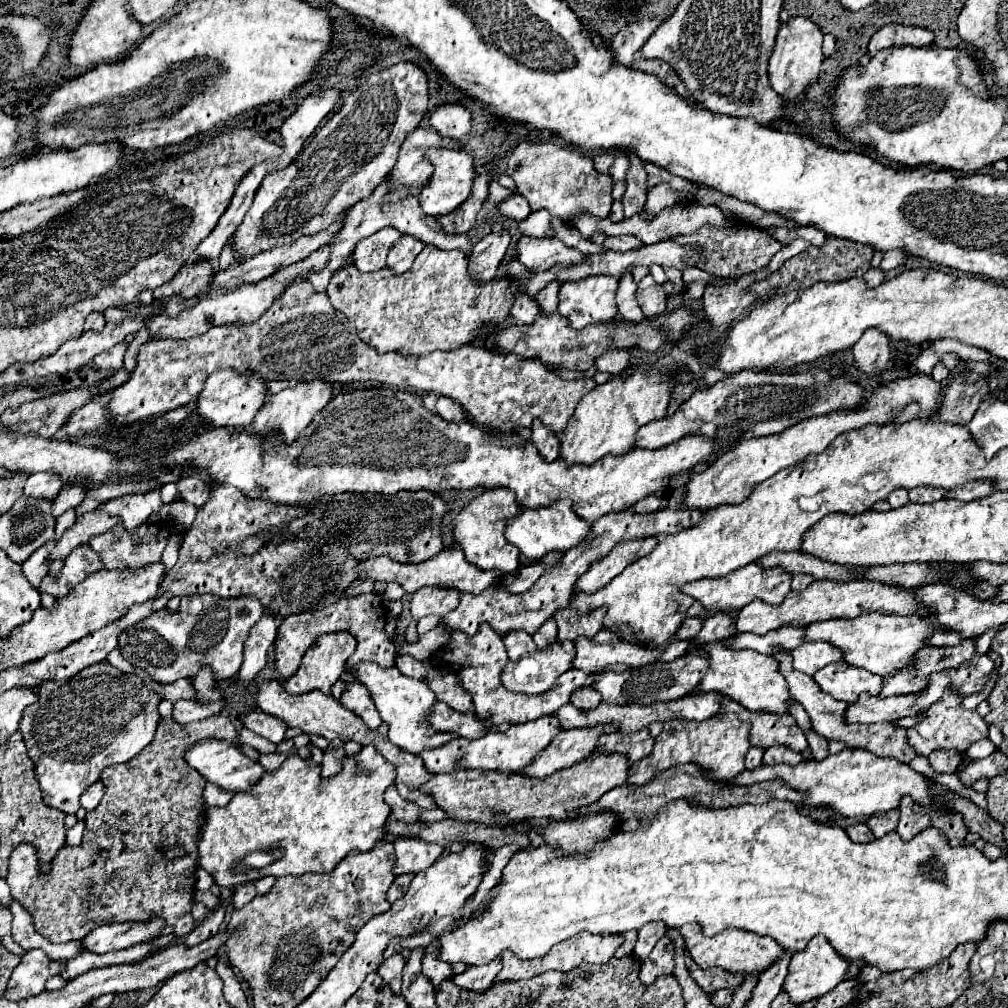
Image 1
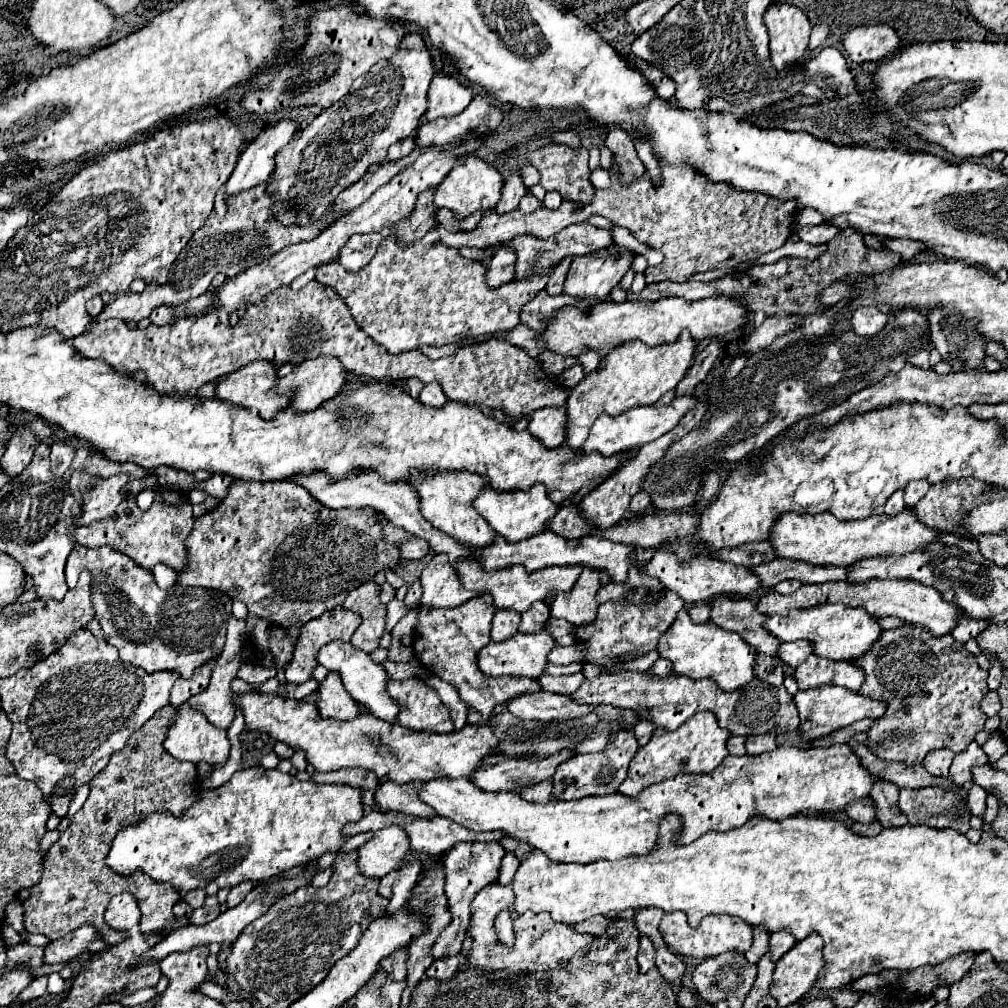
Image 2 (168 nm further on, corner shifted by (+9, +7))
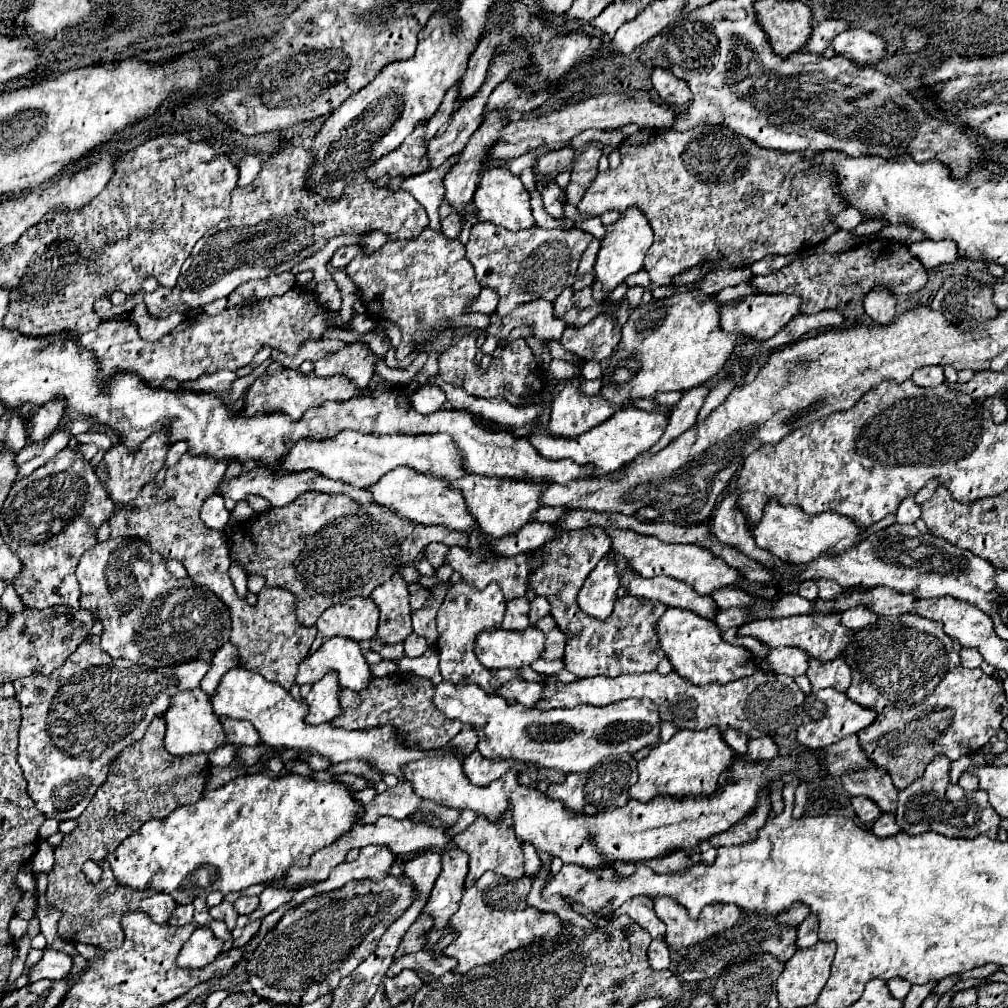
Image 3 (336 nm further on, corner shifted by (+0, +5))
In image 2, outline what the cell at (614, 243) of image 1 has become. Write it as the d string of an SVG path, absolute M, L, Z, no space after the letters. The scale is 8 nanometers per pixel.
M583 222L583 224L573 224L573 226L557 232L549 240L537 240L533 236L519 236L519 238L513 238L511 244L513 244L513 248L517 248L517 276L515 278L521 278L521 276L527 276L529 272L533 272L533 268L537 268L537 272L553 270L553 266L565 256L587 254L587 252L599 250L599 248L607 248L609 244L613 244L613 234L611 234L611 230L601 230L601 228L595 228L595 226Z

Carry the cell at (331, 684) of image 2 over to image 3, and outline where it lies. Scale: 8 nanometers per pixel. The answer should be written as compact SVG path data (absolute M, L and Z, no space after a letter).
M328 672L322 680L312 684L312 690L304 698L308 704L308 714L304 716L310 724L324 724L332 722L332 718L338 716L340 702L338 702L338 676L334 672Z

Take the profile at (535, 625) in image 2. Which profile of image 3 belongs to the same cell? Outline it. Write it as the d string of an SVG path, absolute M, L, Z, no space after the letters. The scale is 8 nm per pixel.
M536 596L532 602L530 602L530 624L536 624L538 618L546 616L550 612L550 604L544 596Z

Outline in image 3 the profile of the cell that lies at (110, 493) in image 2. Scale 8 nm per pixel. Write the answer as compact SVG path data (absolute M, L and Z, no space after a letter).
M164 428L164 430L156 432L156 434L152 434L150 438L146 438L146 440L142 442L142 446L138 446L136 450L128 450L122 442L112 444L112 448L110 448L110 450L106 452L106 456L104 456L108 474L110 474L110 478L108 478L108 482L106 482L106 490L108 490L110 498L112 498L114 502L122 502L122 504L132 502L132 500L140 494L142 486L144 486L146 482L150 482L150 478L156 478L156 474L158 474L160 468L164 466L166 452L168 452L170 446L172 446L172 442L170 442L170 430L168 430L168 428Z

